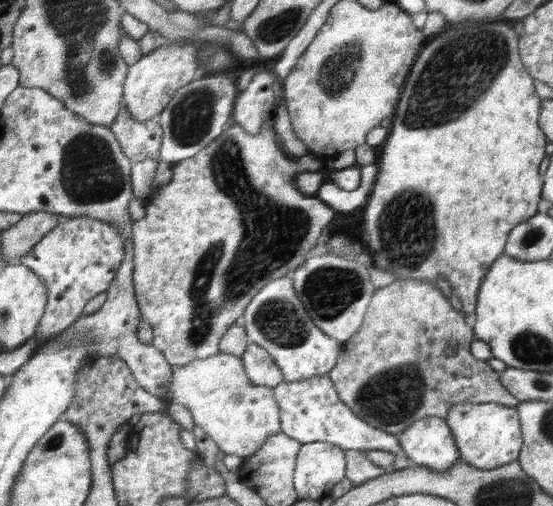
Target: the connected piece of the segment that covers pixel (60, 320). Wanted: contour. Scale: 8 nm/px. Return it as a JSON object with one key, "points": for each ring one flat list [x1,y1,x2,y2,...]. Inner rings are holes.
{"points":[[77,217,62,220,20,262,38,275,47,288,47,303,36,330,39,346,60,336,83,316,87,302,107,291,126,257,125,238,103,220]]}

